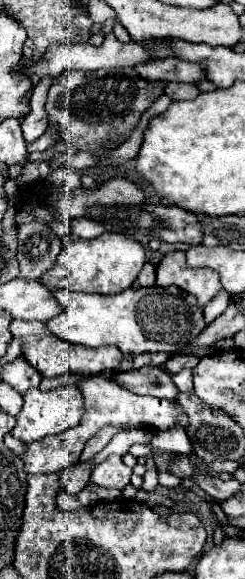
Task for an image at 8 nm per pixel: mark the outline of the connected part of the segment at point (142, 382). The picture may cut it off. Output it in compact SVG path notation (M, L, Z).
M142 367L142 369L134 369L128 373L116 373L112 375L112 379L134 391L134 393L142 393L142 395L152 395L158 399L168 399L168 401L176 401L178 399L178 389L170 379L170 373L164 371L162 367Z

